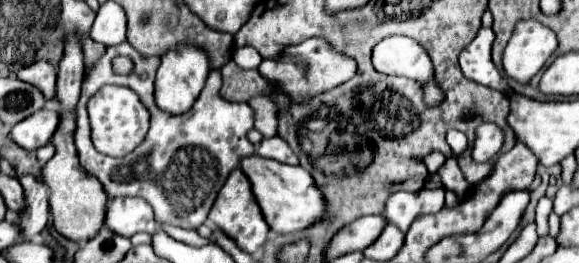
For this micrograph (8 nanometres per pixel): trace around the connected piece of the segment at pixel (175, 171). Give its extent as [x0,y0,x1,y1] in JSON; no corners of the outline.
[74,41,254,229]

